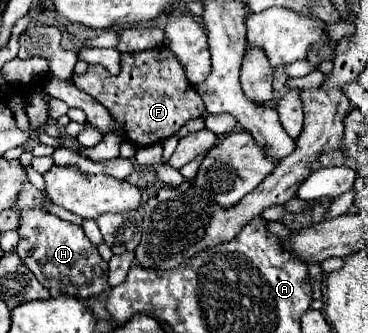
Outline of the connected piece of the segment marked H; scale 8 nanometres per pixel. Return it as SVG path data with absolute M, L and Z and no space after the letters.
M31 207L21 209L21 223L17 231L21 235L17 245L19 257L47 289L63 291L81 299L99 295L107 289L107 261L97 253L95 245L85 237L79 225L45 213L39 207Z

